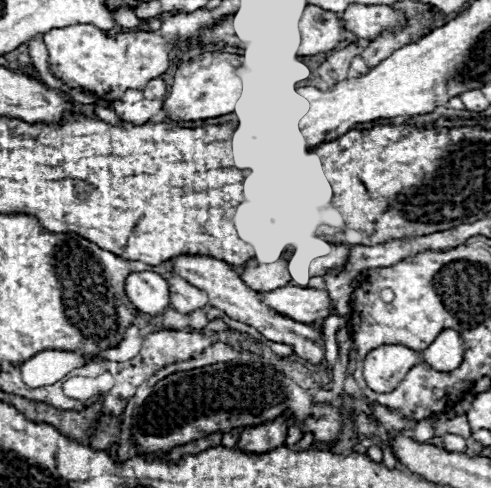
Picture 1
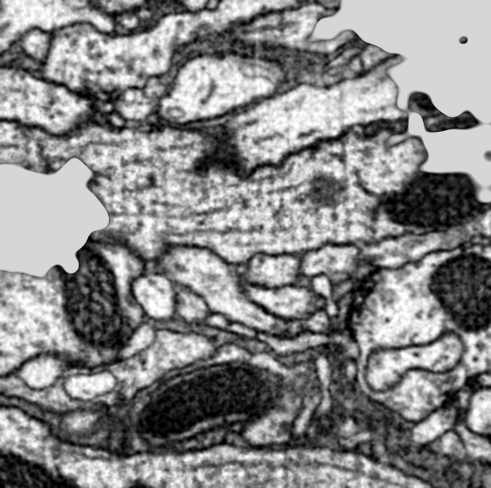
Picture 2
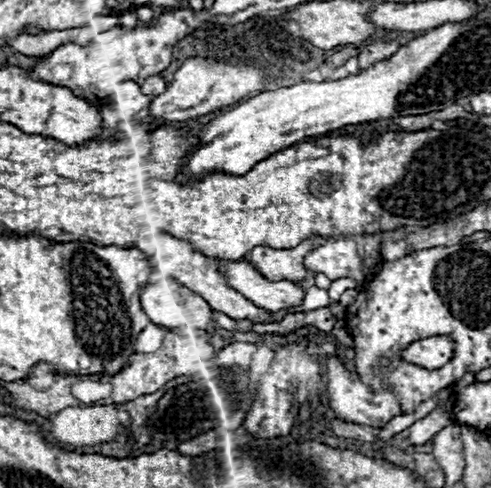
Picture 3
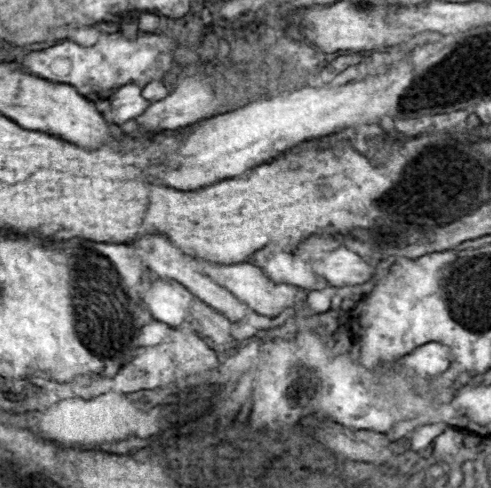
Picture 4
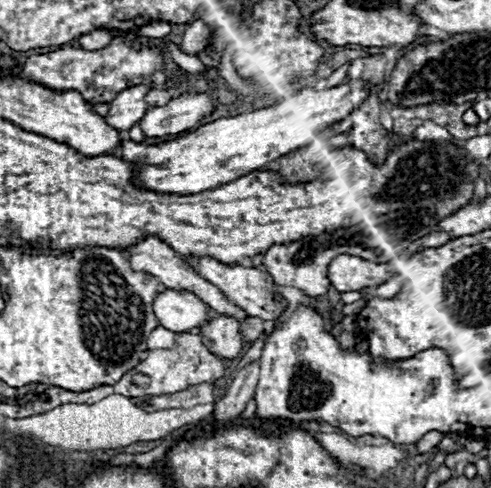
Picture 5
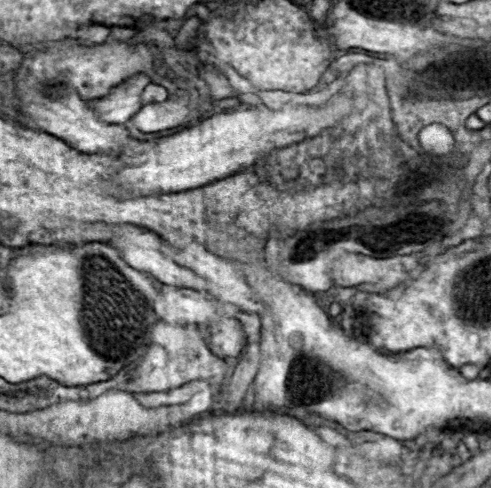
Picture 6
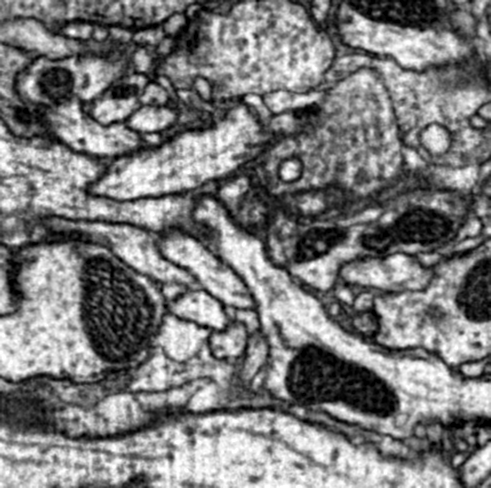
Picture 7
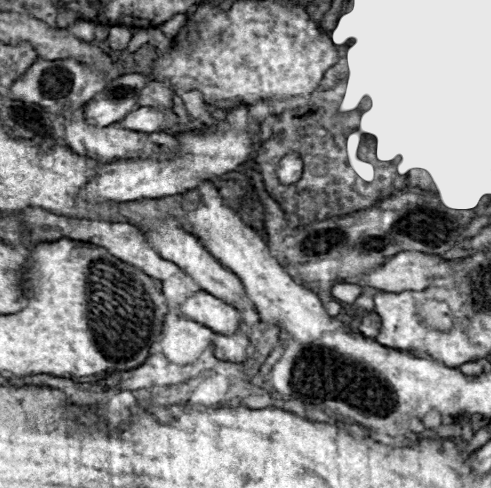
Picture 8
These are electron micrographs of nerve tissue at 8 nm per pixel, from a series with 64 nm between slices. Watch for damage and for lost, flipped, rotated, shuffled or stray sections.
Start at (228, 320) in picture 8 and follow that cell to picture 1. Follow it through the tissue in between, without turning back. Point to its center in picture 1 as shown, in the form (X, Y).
(148, 292)

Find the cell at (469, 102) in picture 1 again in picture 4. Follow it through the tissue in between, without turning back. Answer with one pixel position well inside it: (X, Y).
(488, 111)

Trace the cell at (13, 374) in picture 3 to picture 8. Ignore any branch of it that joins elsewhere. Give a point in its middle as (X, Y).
(92, 315)

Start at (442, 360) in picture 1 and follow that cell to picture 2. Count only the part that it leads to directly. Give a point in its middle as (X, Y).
(444, 354)

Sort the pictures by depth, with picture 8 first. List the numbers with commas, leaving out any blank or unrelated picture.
8, 7, 6, 5, 4, 3, 2, 1

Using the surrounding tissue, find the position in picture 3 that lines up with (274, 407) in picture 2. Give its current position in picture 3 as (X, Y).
(273, 402)

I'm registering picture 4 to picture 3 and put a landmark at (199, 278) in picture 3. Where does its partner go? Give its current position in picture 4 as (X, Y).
(200, 283)

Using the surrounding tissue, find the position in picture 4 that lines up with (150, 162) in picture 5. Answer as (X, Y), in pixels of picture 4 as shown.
(147, 157)

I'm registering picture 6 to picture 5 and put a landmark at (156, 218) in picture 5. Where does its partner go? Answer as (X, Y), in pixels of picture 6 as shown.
(153, 213)

